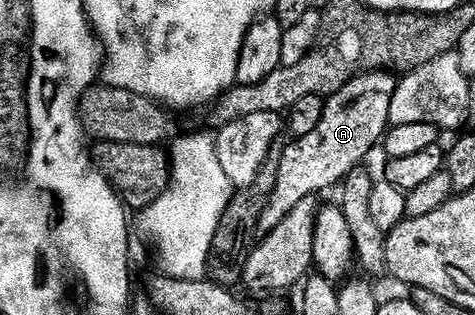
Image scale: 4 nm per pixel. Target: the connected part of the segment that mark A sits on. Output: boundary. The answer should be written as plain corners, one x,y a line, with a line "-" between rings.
373,70
366,74
357,74
350,78
343,87
330,95
323,103
321,112
321,124
309,132
309,136
288,141
288,146
284,148
283,154
278,155
279,167
277,168
277,184
273,188
273,196
269,196
269,204
265,212
261,212
259,221
259,234
264,235
273,232
297,204
306,198
319,196
322,190
327,190
330,186
338,187
343,179
354,170
360,169
363,161
371,154
371,149
378,147
383,141
383,135
389,129
389,106
393,101
393,94
396,88
397,78
394,73
385,70

